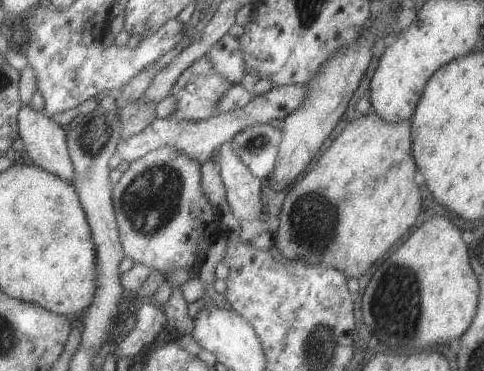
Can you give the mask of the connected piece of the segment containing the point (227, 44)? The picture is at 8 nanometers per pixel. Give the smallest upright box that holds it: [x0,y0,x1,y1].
[206,34,247,85]

